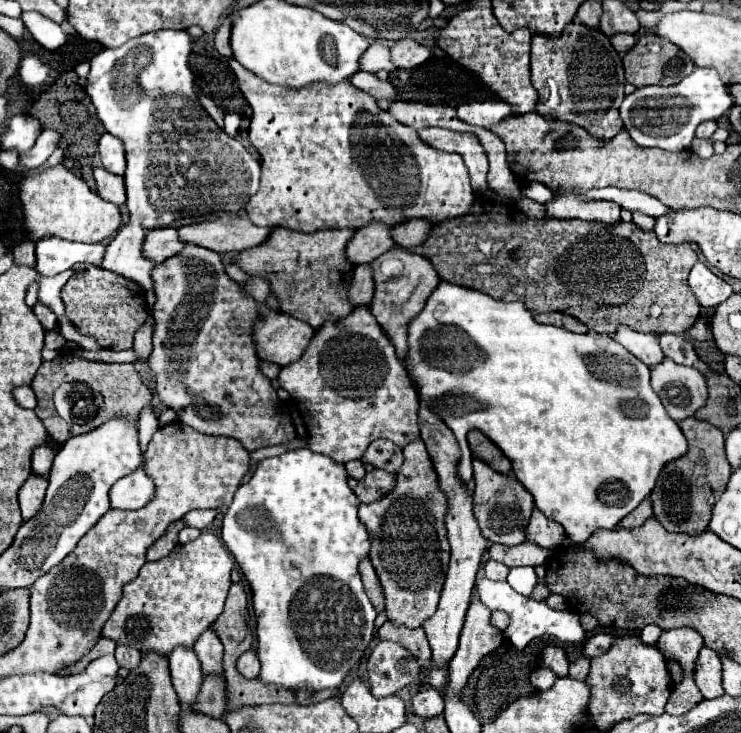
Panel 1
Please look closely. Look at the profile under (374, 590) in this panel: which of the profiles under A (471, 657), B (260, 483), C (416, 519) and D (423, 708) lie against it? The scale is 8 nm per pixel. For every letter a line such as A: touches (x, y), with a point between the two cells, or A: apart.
A: apart
B: touches (363, 586)
C: touches (380, 582)
D: apart

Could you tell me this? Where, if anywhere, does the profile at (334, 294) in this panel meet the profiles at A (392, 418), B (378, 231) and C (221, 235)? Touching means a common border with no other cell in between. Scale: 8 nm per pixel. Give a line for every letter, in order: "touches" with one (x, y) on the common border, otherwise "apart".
A: touches (335, 320)
B: touches (345, 250)
C: touches (253, 246)

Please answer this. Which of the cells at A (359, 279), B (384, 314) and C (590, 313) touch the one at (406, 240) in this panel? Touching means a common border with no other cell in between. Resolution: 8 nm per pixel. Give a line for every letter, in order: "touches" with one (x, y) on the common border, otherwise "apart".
A: apart
B: touches (401, 246)
C: touches (423, 239)

